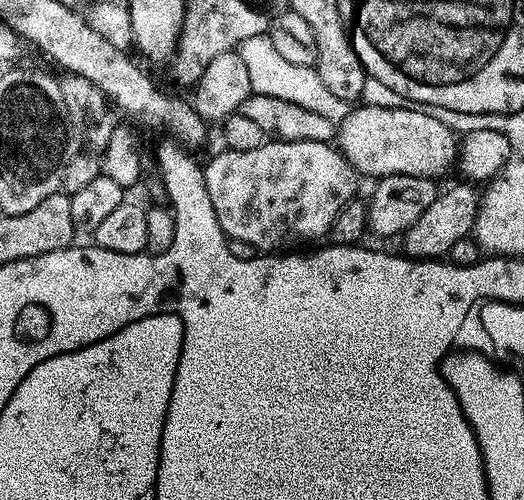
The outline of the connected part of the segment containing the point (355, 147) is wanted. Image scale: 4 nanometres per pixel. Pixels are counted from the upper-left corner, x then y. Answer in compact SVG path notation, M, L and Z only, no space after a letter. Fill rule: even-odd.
M362 106L349 111L344 123L339 125L339 151L356 167L361 177L413 176L414 178L441 178L453 171L458 160L458 136L450 126L443 125L428 110L413 110L405 106L384 109L380 116L372 116ZM416 111L416 112L411 112ZM368 120L380 120L380 140L376 140L376 124Z

